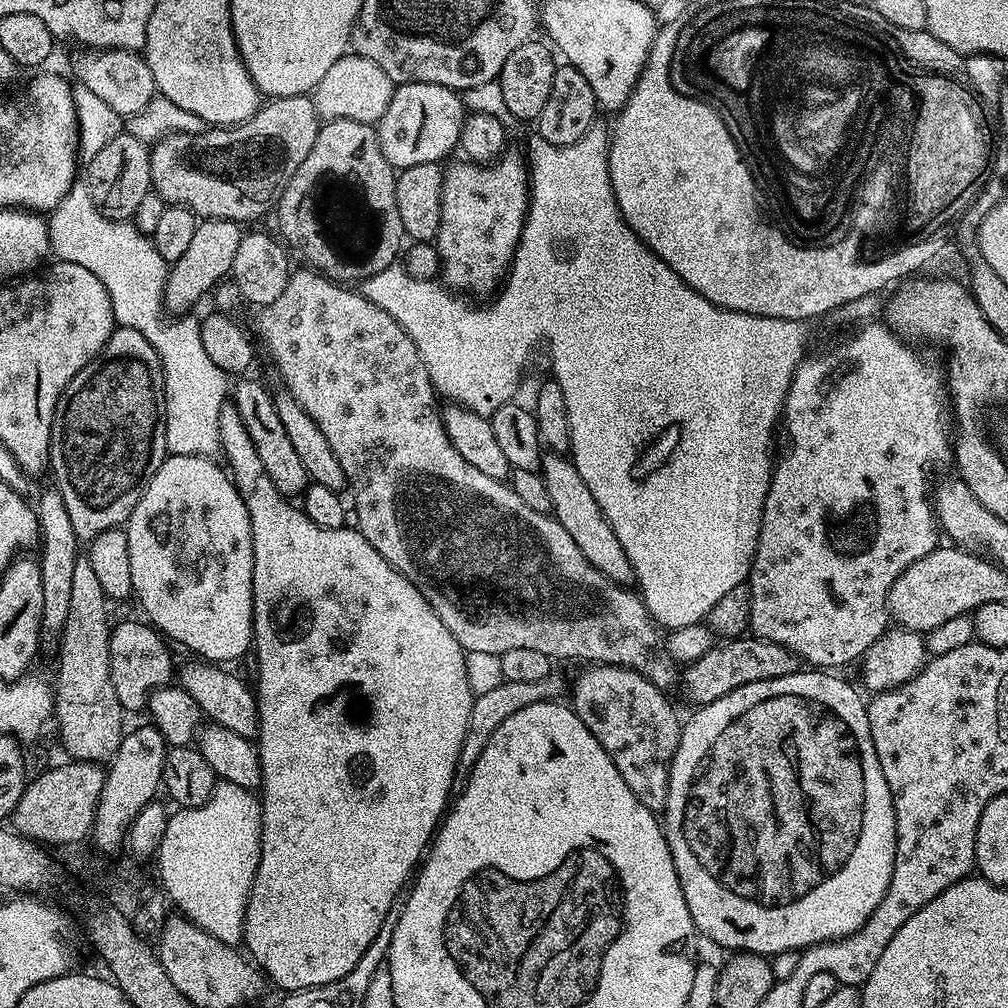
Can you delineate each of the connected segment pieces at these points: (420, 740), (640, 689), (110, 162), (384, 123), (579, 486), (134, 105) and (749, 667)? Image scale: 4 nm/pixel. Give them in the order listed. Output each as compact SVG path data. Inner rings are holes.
M224 403L218 414L218 426L220 441L224 447L222 456L223 459L228 459L227 471L250 514L254 554L252 635L254 653L256 652L254 691L260 719L256 740L262 770L258 789L262 826L260 861L244 911L242 944L271 983L273 980L278 987L284 988L285 993L300 992L304 988L317 988L323 984L338 982L338 978L346 978L346 974L350 974L350 970L358 966L358 958L366 954L366 946L370 946L378 930L382 930L382 922L394 898L405 891L422 857L427 853L454 792L458 754L462 750L462 738L466 738L466 722L470 722L474 693L466 674L466 662L469 657L464 647L454 638L454 634L450 634L450 630L442 626L442 618L434 614L430 602L422 598L422 594L401 572L388 565L386 558L382 558L382 554L378 554L378 550L374 550L374 546L366 542L359 530L352 526L318 526L318 522L310 522L303 507L296 505L295 508L292 505L295 503L276 489L274 482L270 482L270 474L266 474L266 466L262 466L262 458L258 458L258 450L254 450L254 442L250 442L250 434L235 404Z
M593 663L576 681L571 681L570 707L573 712L582 718L586 730L602 742L602 750L610 754L610 762L618 766L618 774L622 774L622 782L630 786L634 798L642 802L652 812L663 813L666 802L666 790L668 789L668 767L678 750L680 741L681 717L676 717L672 704L667 700L665 693L658 686L654 686L645 676L632 671L631 668L617 668L615 664Z
M124 130L120 135L110 138L110 142L106 142L106 146L102 146L102 150L98 150L98 154L94 154L94 158L87 161L86 183L94 206L106 219L128 222L135 217L142 198L146 198L146 194L153 191L151 157L149 145Z
M410 82L395 85L390 106L386 106L386 114L382 114L375 130L386 162L399 170L447 161L447 156L457 151L465 119L464 101L457 89L430 82Z
M548 454L540 461L538 469L546 482L546 490L550 494L552 503L551 515L574 538L578 550L586 554L586 562L593 564L596 569L608 580L615 580L617 584L624 586L633 579L630 558L626 558L626 550L622 550L622 544L614 535L614 530L602 514L598 502L594 502L594 494L582 482L582 474L572 465L571 459L564 454Z
M109 48L89 49L76 60L76 76L79 85L93 91L98 98L110 106L122 118L142 110L156 95L156 83L150 66L141 53L133 49Z
M735 638L713 643L711 650L702 654L702 658L687 665L686 672L688 672L688 688L692 691L693 705L699 706L730 694L730 690L738 690L738 686L746 686L750 682L762 682L770 678L782 678L801 671L801 668L800 657L786 650L786 646L778 646L774 642L759 638Z

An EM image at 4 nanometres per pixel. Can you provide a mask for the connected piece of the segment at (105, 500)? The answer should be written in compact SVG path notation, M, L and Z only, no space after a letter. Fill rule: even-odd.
M117 327L103 350L90 363L82 366L82 370L78 370L78 374L74 374L72 381L64 388L64 393L60 395L60 401L56 407L56 417L52 423L50 472L56 475L54 487L62 496L66 513L70 516L71 525L74 526L74 534L77 535L78 540L91 542L94 538L98 538L98 534L102 534L106 530L127 525L134 506L138 506L150 478L154 478L158 466L162 466L167 455L169 455L169 450L166 446L166 426L164 425L164 371L162 370L160 355L156 353L150 341L136 328Z

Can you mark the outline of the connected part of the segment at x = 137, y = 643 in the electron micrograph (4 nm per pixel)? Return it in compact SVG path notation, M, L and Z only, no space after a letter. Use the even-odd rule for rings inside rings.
M143 619L140 620L124 620L121 624L113 623L110 628L110 642L108 643L110 646L110 678L114 682L114 694L118 694L118 702L123 706L125 713L128 714L132 714L132 712L143 713L145 709L147 709L150 694L154 690L158 690L159 688L163 688L173 683L174 680L174 668L172 672L172 652L168 649L168 647L170 647L169 641L165 639L165 637L161 635L151 623L145 622Z

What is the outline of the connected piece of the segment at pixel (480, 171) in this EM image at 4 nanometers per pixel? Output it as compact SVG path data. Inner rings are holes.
M511 150L505 151L495 166L477 164L467 158L460 158L457 164L451 164L444 168L440 221L434 241L436 252L440 255L442 280L457 293L491 297L508 274L512 256L516 253L520 235L528 220L528 165L521 153L519 156Z

